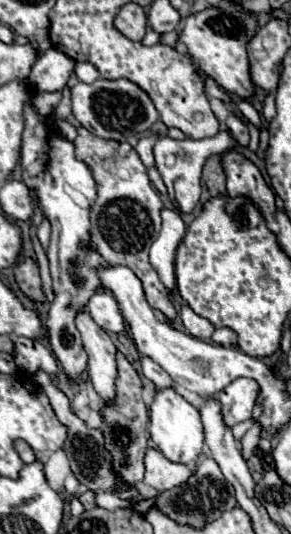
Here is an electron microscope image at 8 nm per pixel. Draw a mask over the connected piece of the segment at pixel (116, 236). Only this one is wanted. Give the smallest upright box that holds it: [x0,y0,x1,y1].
[74,126,178,322]

